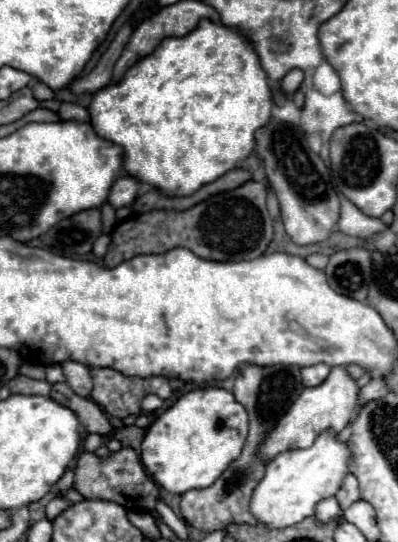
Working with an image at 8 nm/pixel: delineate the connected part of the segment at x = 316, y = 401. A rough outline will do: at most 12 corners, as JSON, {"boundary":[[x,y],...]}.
{"boundary":[[346,368],[304,388],[262,442],[268,464],[312,446],[322,430],[342,432],[358,390]]}

